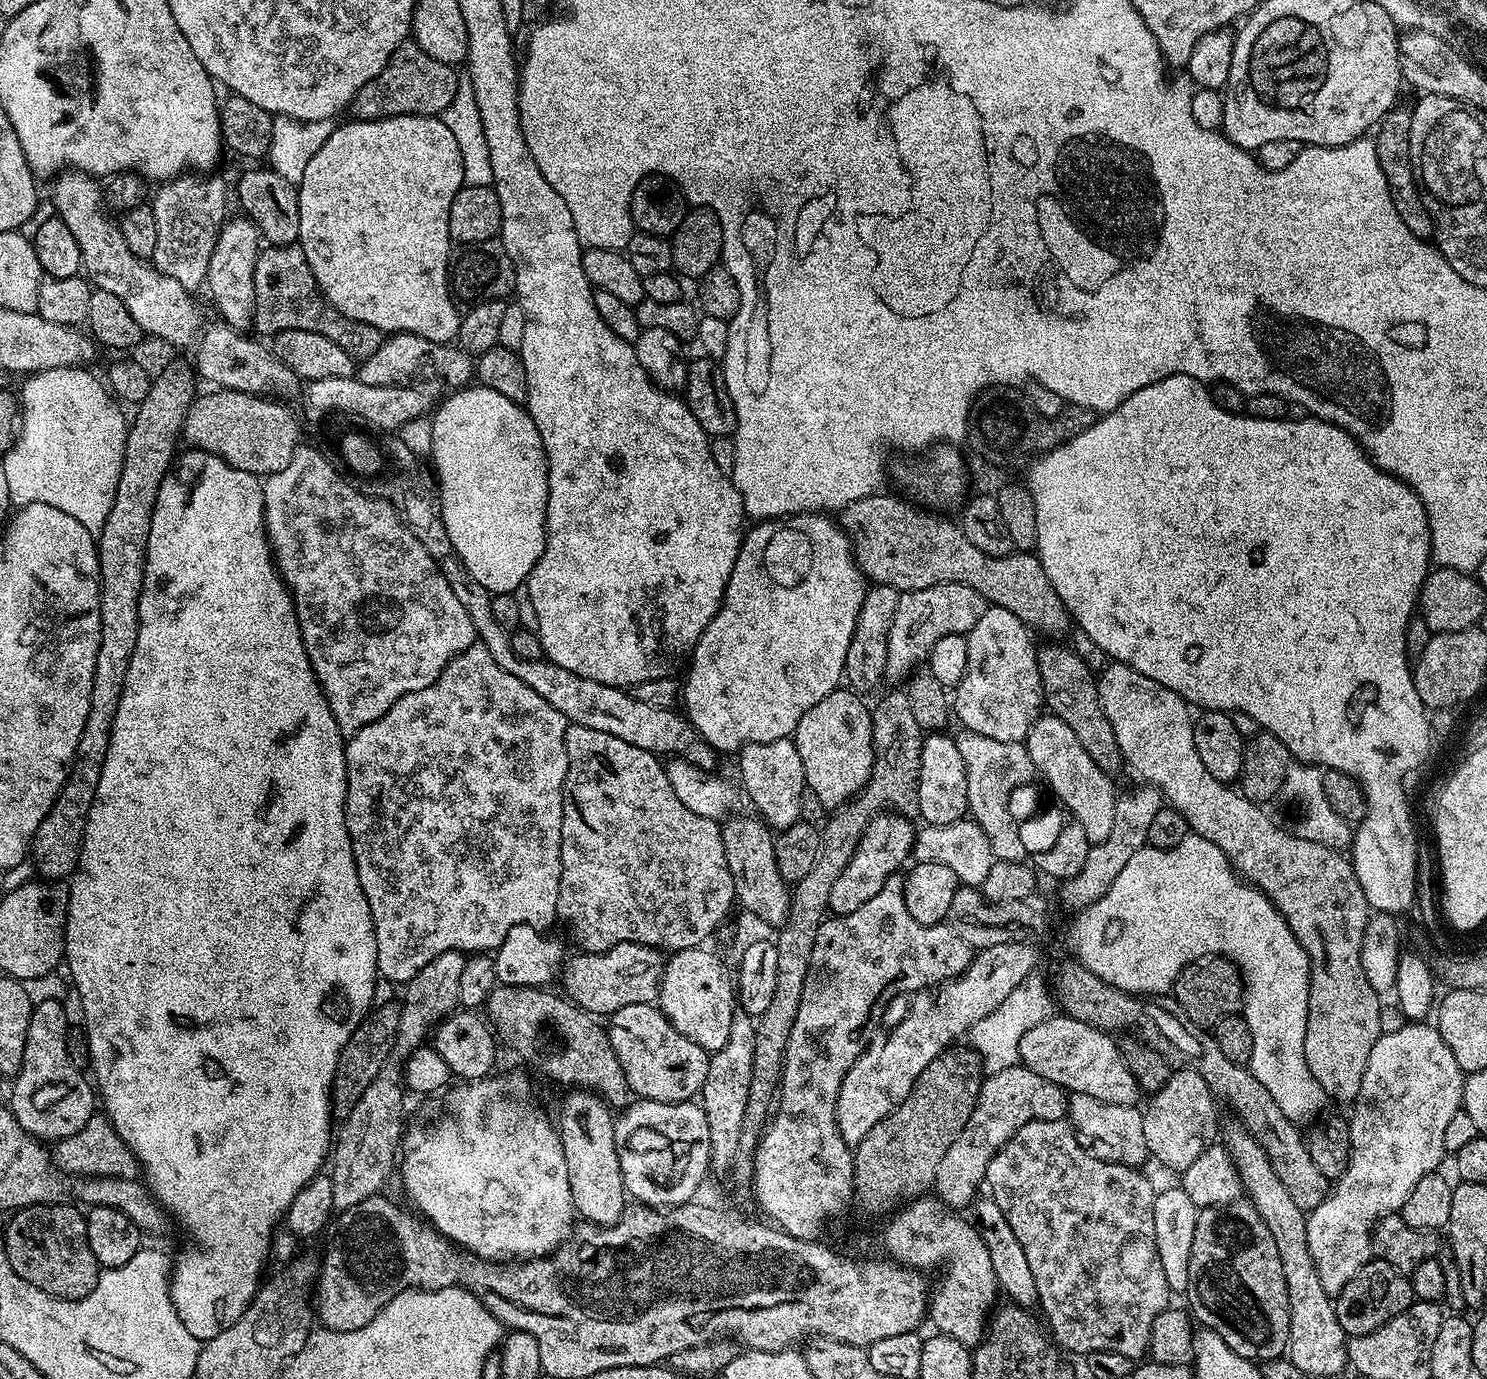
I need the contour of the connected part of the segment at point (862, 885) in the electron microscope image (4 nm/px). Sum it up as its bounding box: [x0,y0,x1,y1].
[828,814,917,916]

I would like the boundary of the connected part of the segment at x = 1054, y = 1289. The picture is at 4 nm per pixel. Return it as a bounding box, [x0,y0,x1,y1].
[984,1119,1170,1362]

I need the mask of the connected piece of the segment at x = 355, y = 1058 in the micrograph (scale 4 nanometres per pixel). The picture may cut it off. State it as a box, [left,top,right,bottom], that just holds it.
[332,1003,400,1122]

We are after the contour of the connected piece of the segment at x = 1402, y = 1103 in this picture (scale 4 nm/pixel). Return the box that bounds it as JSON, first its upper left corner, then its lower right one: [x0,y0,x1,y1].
[1306,1022,1466,1298]

